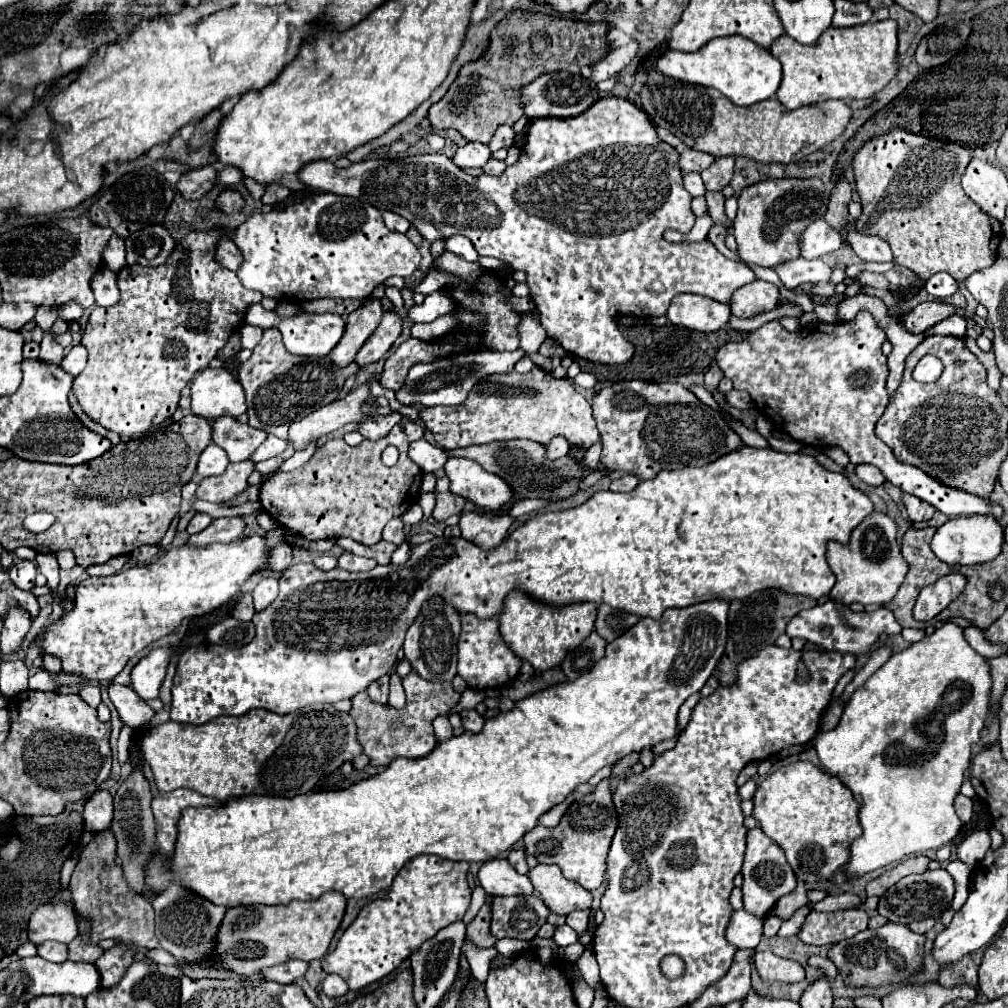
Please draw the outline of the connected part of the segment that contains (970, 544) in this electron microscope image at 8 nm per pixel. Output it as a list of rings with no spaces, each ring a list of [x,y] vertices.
[[[973,515],[973,517],[953,517],[945,525],[941,525],[931,541],[931,551],[937,559],[949,565],[977,565],[991,561],[1001,553],[1003,545],[1003,529],[989,515]]]

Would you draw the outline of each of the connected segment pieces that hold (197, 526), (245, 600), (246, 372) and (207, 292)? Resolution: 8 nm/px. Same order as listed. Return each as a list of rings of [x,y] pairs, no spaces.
[[[197,513],[197,515],[191,519],[191,523],[189,523],[189,527],[187,527],[187,533],[189,533],[189,535],[195,535],[195,533],[203,531],[205,527],[209,527],[209,523],[211,523],[211,517],[209,517],[209,515]]]
[[[249,593],[241,595],[239,603],[235,605],[233,609],[233,617],[239,619],[239,621],[251,621],[255,615],[255,609],[253,609],[253,597]]]
[[[265,329],[263,339],[253,349],[253,355],[239,369],[239,381],[247,395],[247,423],[255,429],[263,429],[279,439],[285,439],[293,421],[333,403],[339,397],[345,379],[357,373],[357,369],[357,363],[339,367],[329,357],[307,359],[291,355],[281,341],[281,333],[277,329]]]
[[[207,229],[187,233],[163,265],[123,267],[117,273],[117,285],[121,291],[117,305],[107,309],[93,307],[81,339],[83,347],[89,351],[89,361],[83,373],[75,377],[73,391],[87,415],[103,427],[123,437],[139,439],[167,423],[177,409],[181,389],[225,347],[227,339],[243,325],[247,309],[261,301],[257,291],[241,287],[237,275],[215,259],[221,239],[235,239],[235,231]]]

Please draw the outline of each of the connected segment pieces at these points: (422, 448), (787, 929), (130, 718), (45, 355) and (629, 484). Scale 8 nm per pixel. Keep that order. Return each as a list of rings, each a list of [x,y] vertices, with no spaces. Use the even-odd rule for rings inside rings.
[[[419,439],[419,441],[413,441],[409,445],[409,459],[415,461],[423,471],[431,473],[431,471],[435,471],[435,469],[439,469],[439,467],[445,465],[447,455],[445,455],[443,449],[433,447],[425,439]]]
[[[809,905],[799,907],[789,919],[783,921],[783,925],[781,925],[781,929],[779,929],[777,935],[779,935],[779,937],[785,937],[785,939],[789,939],[789,937],[797,937],[797,935],[801,933],[803,923],[805,923],[805,919],[807,919],[809,913],[811,913],[811,907],[809,907]]]
[[[111,683],[109,685],[109,697],[119,711],[121,721],[133,729],[147,725],[151,721],[151,717],[155,715],[155,711],[151,707],[147,707],[147,703],[135,693],[135,689],[131,685]]]
[[[45,333],[43,335],[43,341],[41,341],[41,355],[39,355],[43,361],[49,361],[53,365],[59,365],[65,357],[65,349],[61,345],[57,345],[51,337],[51,333]]]
[[[623,475],[623,477],[615,479],[615,481],[609,485],[609,489],[611,489],[611,491],[633,491],[637,485],[639,485],[639,479],[637,479],[637,477],[633,477],[633,475]]]

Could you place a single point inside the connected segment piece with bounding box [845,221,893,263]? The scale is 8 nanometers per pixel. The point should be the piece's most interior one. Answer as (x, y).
(869, 247)

